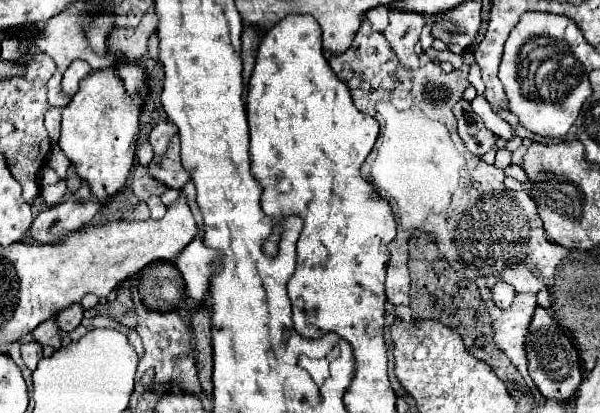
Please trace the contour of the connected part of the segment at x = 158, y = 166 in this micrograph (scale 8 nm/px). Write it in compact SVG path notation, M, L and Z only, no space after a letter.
M174 136L170 142L170 148L164 156L154 156L154 160L148 166L150 174L164 182L168 188L180 188L188 182L188 174L182 170L180 162L180 138Z

